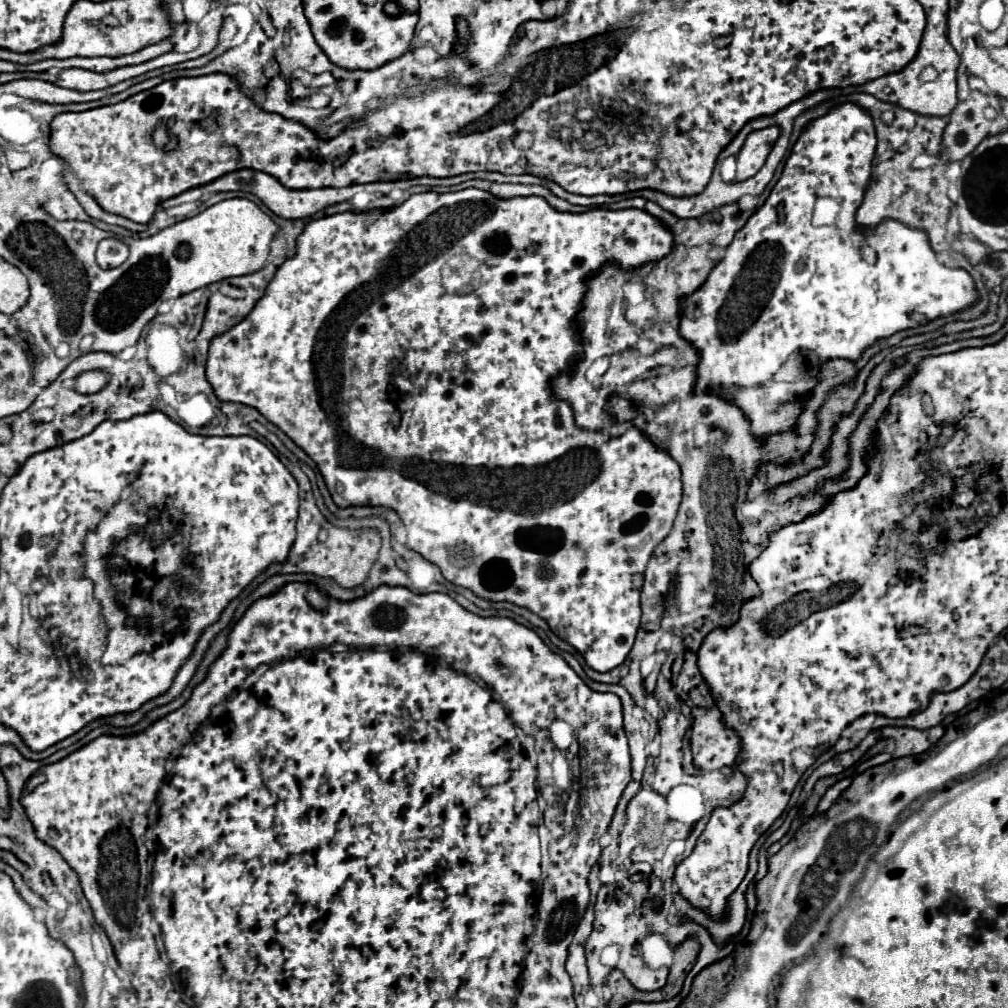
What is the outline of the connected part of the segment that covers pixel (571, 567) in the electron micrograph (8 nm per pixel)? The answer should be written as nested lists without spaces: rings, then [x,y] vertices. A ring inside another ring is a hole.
[[[463,189],[463,191],[457,191],[457,193],[435,193],[435,191],[427,191],[427,193],[417,193],[417,195],[411,195],[411,197],[409,197],[409,199],[407,199],[407,201],[405,201],[405,203],[401,203],[401,205],[397,205],[397,207],[391,207],[391,209],[381,209],[381,208],[378,208],[378,209],[373,209],[373,211],[365,211],[365,213],[353,213],[353,211],[345,211],[345,213],[335,213],[335,215],[329,215],[329,217],[321,217],[321,219],[313,219],[313,221],[309,221],[309,223],[307,223],[307,225],[305,225],[305,227],[303,227],[303,233],[301,233],[301,235],[299,235],[299,237],[297,237],[297,251],[295,251],[295,255],[293,255],[293,257],[289,257],[289,259],[285,259],[285,263],[283,263],[283,265],[281,265],[281,267],[279,267],[279,269],[277,269],[277,273],[275,273],[275,279],[273,279],[273,281],[271,281],[271,283],[269,283],[269,287],[267,287],[267,291],[265,291],[265,295],[263,295],[263,297],[261,297],[261,299],[259,299],[259,301],[257,301],[257,305],[255,305],[255,307],[253,307],[253,311],[251,311],[251,313],[249,313],[249,315],[247,315],[247,317],[245,317],[245,319],[243,319],[243,321],[241,321],[241,323],[237,323],[237,325],[233,325],[233,327],[231,327],[231,329],[227,329],[227,331],[225,331],[225,333],[221,333],[221,335],[215,335],[215,337],[213,337],[213,339],[211,339],[211,345],[209,345],[209,357],[207,357],[207,381],[209,381],[209,383],[211,383],[211,387],[213,387],[213,391],[215,391],[215,395],[217,395],[217,399],[219,399],[219,401],[233,401],[233,403],[241,403],[241,405],[249,405],[249,407],[255,407],[255,409],[257,409],[257,411],[259,411],[259,413],[261,413],[261,415],[263,415],[263,417],[267,417],[267,419],[269,419],[269,421],[271,421],[271,423],[273,423],[273,425],[277,425],[277,427],[279,427],[279,429],[281,429],[281,431],[283,431],[283,433],[285,433],[285,435],[287,435],[287,437],[291,437],[291,439],[293,439],[293,441],[295,441],[295,443],[297,443],[297,445],[299,445],[299,447],[301,447],[301,449],[303,449],[303,451],[305,451],[305,453],[307,453],[307,455],[309,455],[309,457],[311,457],[311,459],[313,459],[313,461],[315,461],[315,463],[317,463],[317,467],[319,467],[319,471],[321,471],[321,475],[323,475],[323,479],[325,479],[325,483],[327,483],[327,489],[329,489],[329,493],[331,493],[331,497],[333,497],[333,501],[335,501],[335,505],[337,505],[337,507],[341,507],[341,509],[345,509],[345,507],[387,507],[387,509],[393,509],[393,511],[395,511],[395,513],[397,513],[397,515],[399,515],[399,517],[401,517],[401,521],[403,521],[403,525],[405,525],[405,529],[407,529],[407,549],[413,549],[413,551],[417,551],[417,553],[421,553],[421,555],[423,555],[423,557],[425,557],[425,559],[427,559],[427,561],[431,561],[431,563],[435,563],[435,565],[437,565],[437,567],[439,567],[439,569],[441,569],[441,573],[443,573],[443,577],[445,577],[445,579],[447,579],[447,581],[451,581],[451,583],[453,583],[453,585],[459,585],[459,587],[467,587],[467,589],[471,589],[471,591],[473,591],[473,593],[475,593],[475,595],[477,595],[477,597],[481,597],[481,599],[487,599],[487,601],[507,601],[507,603],[513,603],[513,605],[519,605],[519,607],[525,607],[525,609],[529,609],[529,611],[533,611],[533,613],[535,613],[535,615],[539,615],[539,617],[541,617],[541,619],[545,619],[545,621],[547,621],[547,623],[549,623],[549,627],[551,627],[551,631],[553,631],[553,633],[555,633],[555,635],[557,635],[557,637],[561,637],[561,639],[563,639],[563,641],[567,641],[567,643],[569,643],[569,645],[571,645],[571,647],[575,647],[575,649],[577,649],[577,651],[579,651],[579,653],[581,653],[581,655],[583,655],[583,659],[585,659],[585,661],[587,661],[587,665],[589,665],[589,667],[591,667],[591,669],[595,669],[595,671],[611,671],[611,669],[615,669],[615,667],[617,667],[617,665],[621,665],[621,663],[623,663],[623,661],[625,661],[625,657],[627,657],[627,655],[629,655],[629,651],[631,651],[631,647],[633,647],[633,641],[635,641],[635,633],[637,633],[637,627],[639,627],[639,617],[641,617],[641,609],[639,609],[639,591],[641,591],[641,587],[643,587],[643,571],[645,571],[645,565],[647,565],[647,561],[649,561],[649,557],[651,557],[651,553],[653,553],[653,549],[655,549],[655,545],[657,545],[657,543],[659,543],[659,541],[661,541],[661,539],[665,539],[665,535],[669,535],[669,531],[671,531],[671,525],[673,525],[673,519],[675,519],[675,515],[677,515],[677,509],[679,509],[679,503],[681,503],[681,467],[679,467],[679,463],[677,463],[677,461],[675,461],[675,459],[673,459],[673,457],[671,457],[671,455],[669,455],[669,453],[667,453],[667,451],[665,451],[665,449],[661,449],[661,447],[657,447],[657,445],[655,445],[655,443],[653,443],[653,441],[651,441],[651,437],[649,437],[649,435],[645,435],[645,433],[643,433],[643,431],[641,431],[641,429],[637,429],[637,427],[629,427],[629,429],[627,429],[627,431],[625,431],[625,433],[623,433],[623,435],[619,435],[619,437],[611,437],[611,439],[603,439],[603,437],[599,437],[599,435],[597,435],[597,433],[595,433],[595,431],[591,431],[591,433],[589,433],[589,429],[581,429],[581,427],[577,427],[577,423],[575,423],[575,415],[573,415],[573,409],[571,409],[571,405],[569,405],[569,403],[567,403],[567,401],[561,401],[561,399],[557,399],[557,397],[555,397],[555,391],[553,391],[553,385],[551,385],[551,381],[553,381],[553,379],[555,379],[555,377],[559,377],[559,375],[563,375],[563,373],[567,373],[567,375],[573,375],[573,373],[575,373],[575,367],[577,367],[577,363],[579,363],[579,361],[581,361],[581,359],[583,359],[583,343],[581,343],[581,335],[579,335],[579,321],[577,321],[577,315],[579,315],[579,311],[583,311],[583,301],[581,301],[581,299],[583,299],[583,297],[585,297],[585,293],[587,293],[587,281],[589,281],[589,279],[591,279],[591,277],[595,277],[595,275],[599,275],[599,271],[601,271],[601,267],[603,267],[603,265],[605,265],[605,263],[609,263],[609,261],[615,261],[615,263],[617,263],[617,265],[619,265],[619,267],[621,267],[621,269],[623,269],[623,271],[633,271],[633,269],[639,269],[639,267],[643,267],[643,265],[647,265],[647,263],[653,263],[653,261],[661,261],[661,259],[663,259],[663,257],[665,257],[665,255],[669,255],[669,253],[671,253],[671,249],[673,249],[673,245],[675,245],[675,241],[673,241],[673,231],[671,231],[671,229],[669,229],[669,227],[667,227],[667,225],[665,225],[665,223],[663,223],[663,221],[661,221],[661,219],[657,219],[657,217],[653,217],[653,215],[649,215],[649,213],[647,213],[647,211],[643,211],[643,209],[621,209],[621,211],[611,211],[611,209],[591,209],[591,211],[585,211],[585,213],[563,213],[563,211],[557,211],[557,209],[555,209],[555,207],[551,207],[551,205],[549,205],[549,203],[547,203],[547,201],[545,201],[545,199],[543,199],[543,197],[511,197],[511,199],[497,199],[497,197],[493,197],[493,195],[489,195],[489,191],[481,191],[481,189]],[[475,211],[497,211],[497,215],[475,215]],[[427,345],[431,345],[431,351],[425,351],[425,347],[427,347]],[[463,365],[467,365],[467,367],[469,367],[469,371],[467,371],[467,373],[461,373],[461,367],[463,367]],[[397,367],[399,367],[399,369],[403,369],[403,371],[405,371],[405,373],[409,373],[409,377],[411,377],[411,381],[413,381],[413,383],[415,383],[415,385],[417,385],[417,387],[419,387],[419,389],[421,389],[421,393],[419,393],[419,390],[417,390],[417,388],[416,388],[416,387],[415,387],[415,386],[414,386],[414,385],[413,385],[413,383],[412,383],[412,382],[411,382],[411,381],[410,381],[410,380],[409,380],[409,378],[408,378],[408,377],[407,377],[407,376],[405,376],[405,375],[404,375],[404,374],[401,374],[401,373],[399,373],[399,372],[395,372],[395,374],[394,374],[394,379],[393,379],[393,381],[392,381],[392,389],[391,389],[391,390],[390,390],[390,392],[389,392],[389,393],[388,393],[388,395],[387,395],[387,389],[389,389],[389,381],[391,381],[391,375],[393,375],[393,369],[397,369]]]

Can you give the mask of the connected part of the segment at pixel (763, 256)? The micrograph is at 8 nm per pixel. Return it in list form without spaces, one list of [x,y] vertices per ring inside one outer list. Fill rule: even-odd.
[[[845,103],[845,105],[839,105],[835,107],[831,113],[827,113],[825,117],[819,117],[817,121],[811,121],[807,125],[807,129],[801,133],[801,137],[797,139],[797,143],[793,145],[791,149],[791,155],[789,159],[785,161],[785,169],[783,169],[783,175],[781,179],[775,183],[771,195],[767,197],[767,201],[749,217],[749,221],[745,223],[743,229],[737,231],[733,243],[727,247],[727,253],[725,257],[713,267],[713,271],[709,273],[707,281],[699,287],[699,291],[695,291],[691,297],[685,297],[683,299],[683,305],[681,305],[681,323],[679,323],[679,333],[691,341],[699,351],[701,351],[701,363],[699,363],[699,381],[697,381],[697,389],[715,389],[717,393],[721,395],[731,395],[731,399],[735,399],[735,403],[747,413],[747,417],[751,419],[751,431],[757,433],[757,435],[771,435],[771,433],[777,433],[777,431],[785,431],[789,429],[797,415],[801,413],[801,405],[795,401],[799,395],[807,395],[817,379],[813,377],[813,371],[829,357],[847,357],[851,361],[855,361],[865,347],[869,347],[875,339],[879,337],[889,337],[893,335],[895,331],[901,331],[901,329],[907,329],[907,327],[915,327],[919,323],[927,323],[935,317],[941,317],[941,315],[949,315],[949,313],[955,313],[963,307],[967,307],[969,303],[973,303],[977,299],[977,291],[973,287],[973,279],[967,271],[961,271],[961,269],[949,269],[945,265],[941,265],[933,253],[933,249],[929,247],[929,241],[927,241],[927,235],[923,231],[917,231],[917,229],[911,229],[911,227],[905,227],[897,221],[883,221],[873,233],[857,233],[855,231],[855,221],[853,221],[853,215],[855,215],[855,209],[859,207],[861,199],[863,199],[863,193],[865,193],[865,187],[869,183],[869,177],[871,177],[871,161],[873,161],[873,155],[875,155],[875,127],[873,127],[873,119],[861,111],[861,107],[853,105],[853,103]],[[817,197],[833,197],[833,199],[839,199],[839,205],[841,205],[841,213],[837,217],[837,223],[835,225],[829,225],[829,227],[815,227],[811,223],[811,211],[813,211],[813,205],[815,205],[815,199]]]

